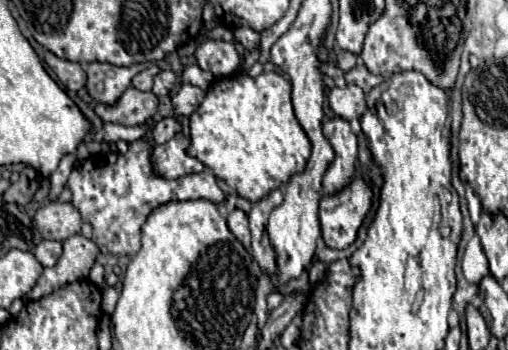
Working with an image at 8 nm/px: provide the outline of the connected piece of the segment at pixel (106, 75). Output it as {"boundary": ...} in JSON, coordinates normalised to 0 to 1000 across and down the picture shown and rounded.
{"boundary":[[[175,180],[171,186],[171,266],[203,300],[226,300],[234,277],[258,249],[258,226],[281,203],[289,180],[230,191],[215,180]]]}

